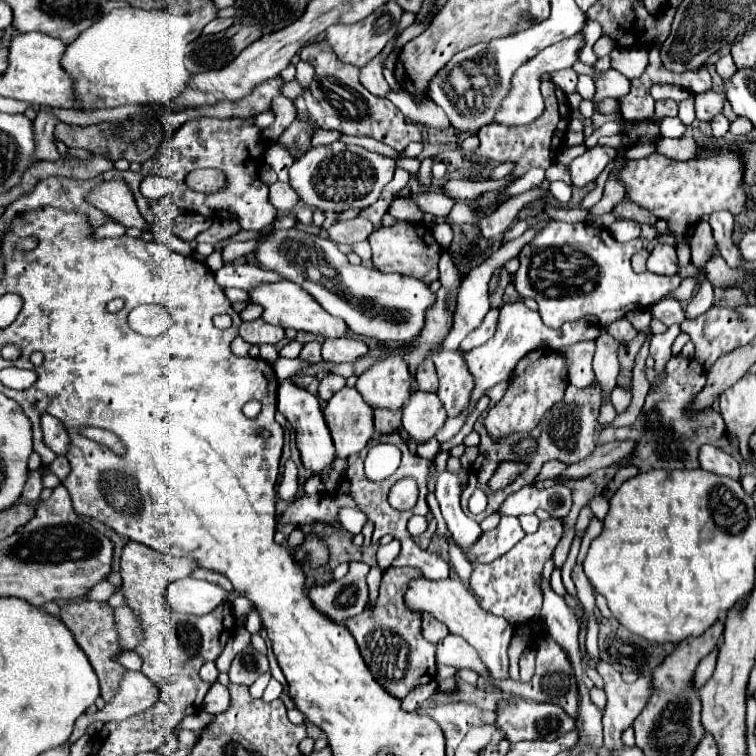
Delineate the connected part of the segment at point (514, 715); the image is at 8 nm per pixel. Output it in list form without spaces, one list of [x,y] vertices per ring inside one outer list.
[[[523,698],[497,700],[497,720],[495,726],[503,730],[505,740],[511,744],[521,740],[555,740],[557,736],[575,728],[575,722],[557,704],[539,704]]]

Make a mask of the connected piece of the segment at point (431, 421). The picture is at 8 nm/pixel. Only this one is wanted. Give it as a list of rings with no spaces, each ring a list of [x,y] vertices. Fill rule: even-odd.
[[[413,392],[409,402],[403,406],[403,428],[417,440],[423,442],[443,426],[445,408],[435,392]]]

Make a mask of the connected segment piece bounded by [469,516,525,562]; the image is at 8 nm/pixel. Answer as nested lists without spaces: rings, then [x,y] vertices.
[[[503,516],[499,526],[491,532],[483,532],[479,542],[473,546],[471,562],[493,562],[505,552],[509,552],[525,536],[519,520],[515,516]]]

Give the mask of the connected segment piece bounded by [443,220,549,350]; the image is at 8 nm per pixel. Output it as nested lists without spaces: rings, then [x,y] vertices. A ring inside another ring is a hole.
[[[543,220],[543,222],[537,222],[537,224],[529,226],[529,230],[527,230],[521,238],[511,240],[511,242],[507,242],[505,246],[499,246],[499,248],[497,248],[497,250],[495,250],[495,252],[493,252],[493,254],[491,254],[485,262],[481,262],[479,266],[475,266],[473,270],[469,270],[469,274],[467,274],[467,278],[465,278],[465,282],[463,282],[461,290],[459,290],[455,322],[453,322],[453,328],[451,328],[449,336],[445,338],[445,344],[443,344],[443,348],[445,348],[445,350],[457,350],[457,348],[459,348],[459,344],[461,344],[461,340],[463,340],[469,332],[473,332],[473,330],[481,324],[481,320],[485,318],[485,314],[487,314],[487,312],[489,312],[489,308],[491,308],[491,304],[489,304],[489,280],[491,280],[493,272],[495,272],[497,268],[505,266],[511,258],[519,256],[521,246],[529,244],[529,240],[533,240],[533,236],[535,236],[541,228],[545,228],[545,224],[547,224],[547,222],[549,222],[549,220]]]

